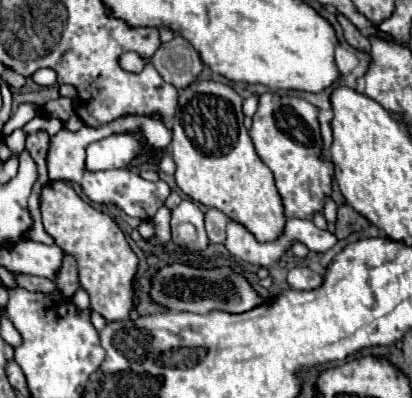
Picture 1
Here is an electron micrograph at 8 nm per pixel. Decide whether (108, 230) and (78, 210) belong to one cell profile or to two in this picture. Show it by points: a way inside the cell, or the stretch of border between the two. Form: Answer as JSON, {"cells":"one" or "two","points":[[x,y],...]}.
{"cells":"one","points":[[93,223]]}

